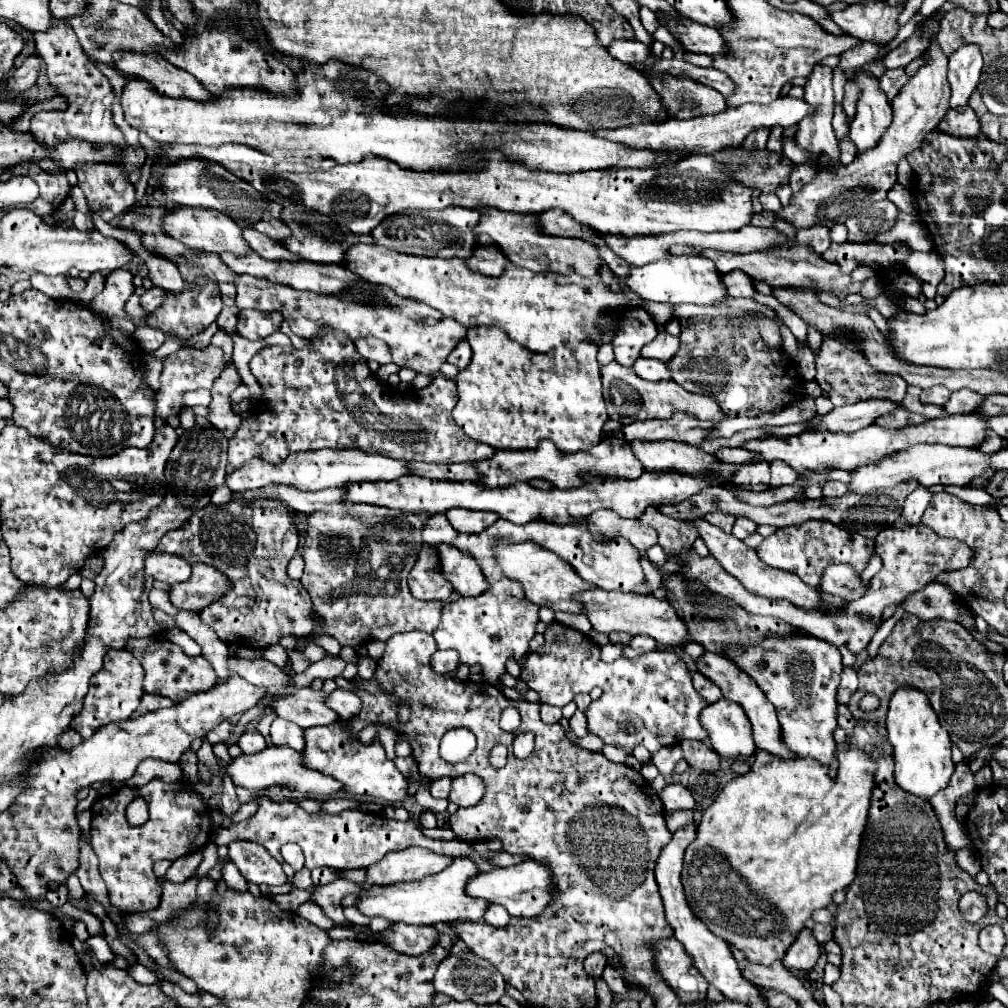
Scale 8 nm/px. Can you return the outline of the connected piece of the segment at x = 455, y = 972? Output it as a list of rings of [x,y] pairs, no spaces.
[[[464,952],[462,956],[450,956],[450,958],[442,960],[442,964],[436,970],[432,984],[434,984],[436,992],[448,994],[454,1000],[470,998],[470,1000],[480,1002],[480,1004],[494,1004],[504,994],[506,982],[500,976],[500,972],[496,972],[496,968],[492,968],[492,964],[488,964],[486,960],[482,960],[474,952]]]

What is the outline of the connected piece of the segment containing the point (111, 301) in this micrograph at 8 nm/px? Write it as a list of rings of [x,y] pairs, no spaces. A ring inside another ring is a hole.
[[[126,268],[120,270],[112,270],[106,276],[106,286],[104,290],[96,296],[96,300],[92,300],[90,308],[96,314],[102,314],[106,318],[110,316],[120,316],[124,318],[124,304],[130,298],[130,294],[134,292],[132,286],[132,274]]]

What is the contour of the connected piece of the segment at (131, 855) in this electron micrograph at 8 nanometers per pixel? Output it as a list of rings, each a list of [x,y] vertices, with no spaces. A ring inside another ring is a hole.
[[[152,780],[144,788],[120,788],[108,798],[98,798],[92,806],[92,848],[100,860],[100,874],[108,886],[110,904],[124,912],[150,912],[158,908],[162,886],[152,872],[156,860],[178,860],[188,852],[202,850],[208,842],[210,812],[202,798],[186,782],[164,784]],[[134,796],[144,796],[150,818],[144,826],[132,828],[126,822],[126,806]]]

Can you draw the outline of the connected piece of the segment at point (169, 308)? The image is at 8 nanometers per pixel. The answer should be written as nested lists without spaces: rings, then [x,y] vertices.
[[[186,288],[180,294],[166,294],[166,300],[148,314],[148,326],[162,330],[164,334],[176,334],[180,340],[188,340],[200,330],[216,322],[222,310],[222,298],[208,294],[208,290]]]

